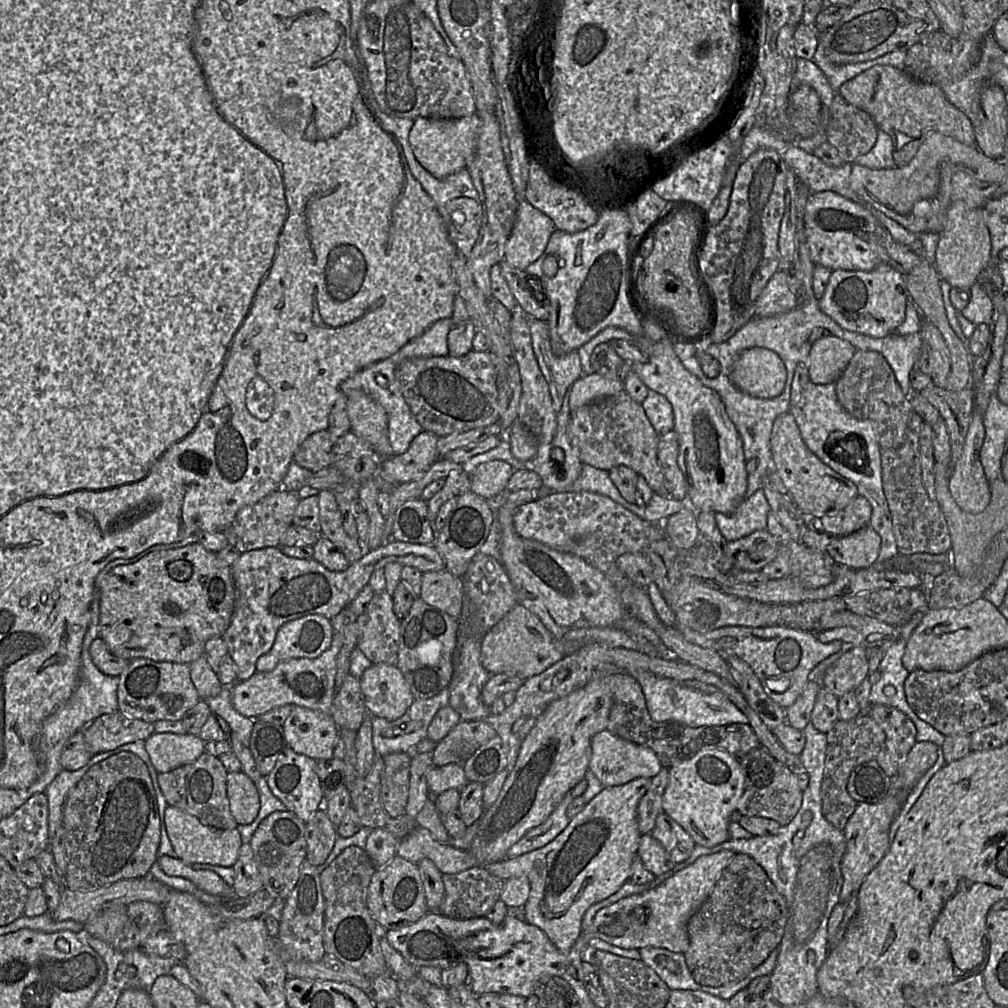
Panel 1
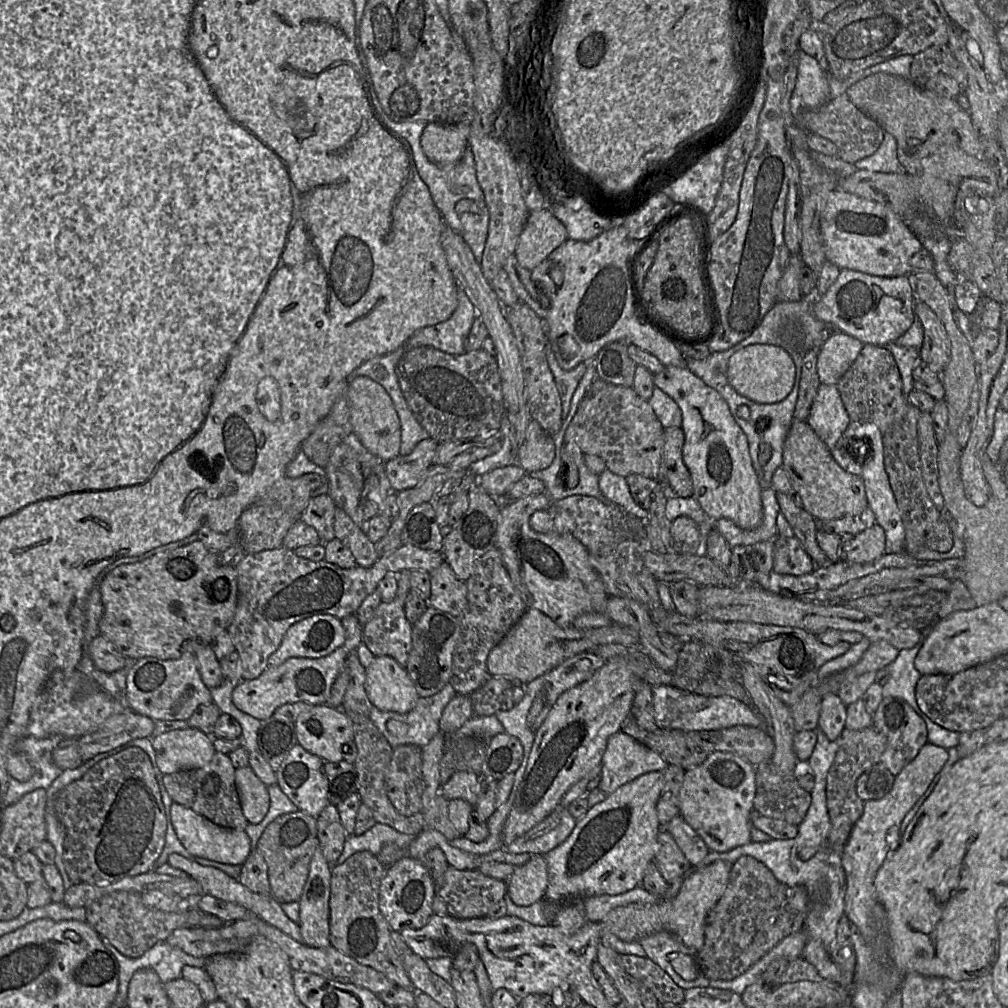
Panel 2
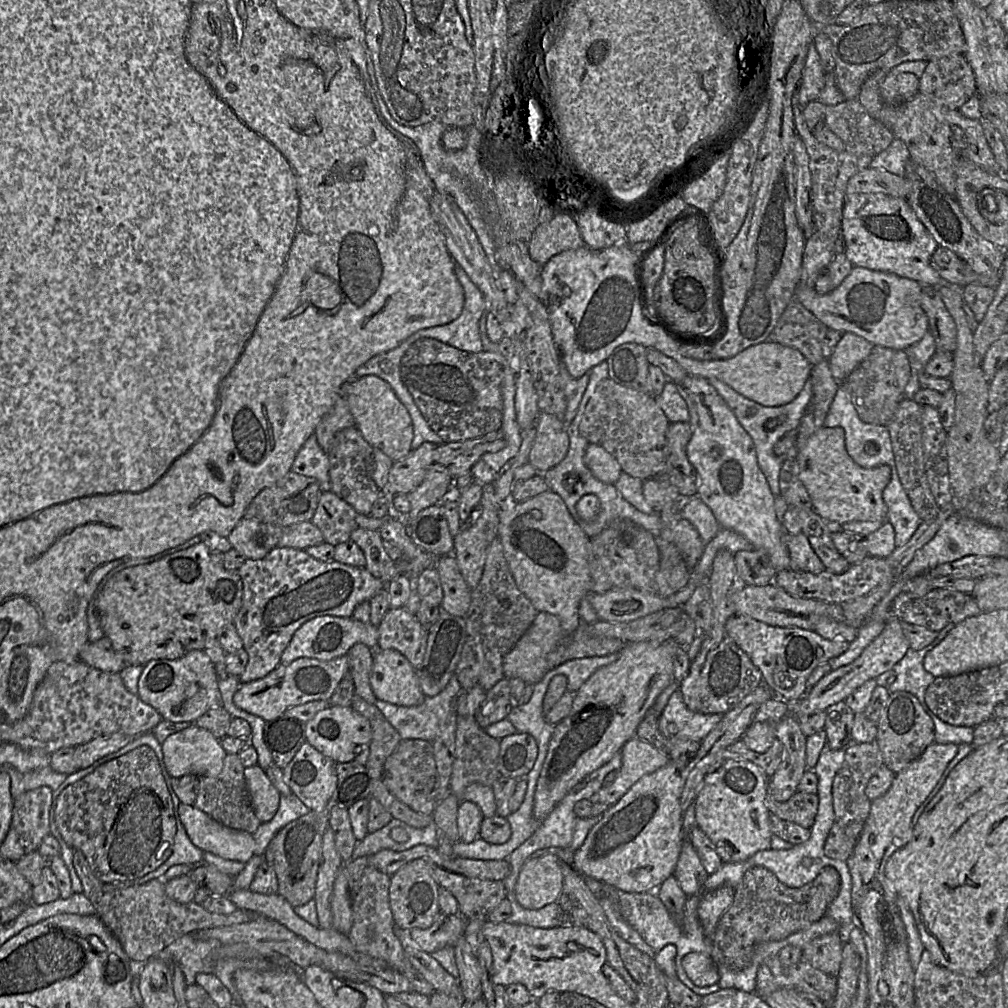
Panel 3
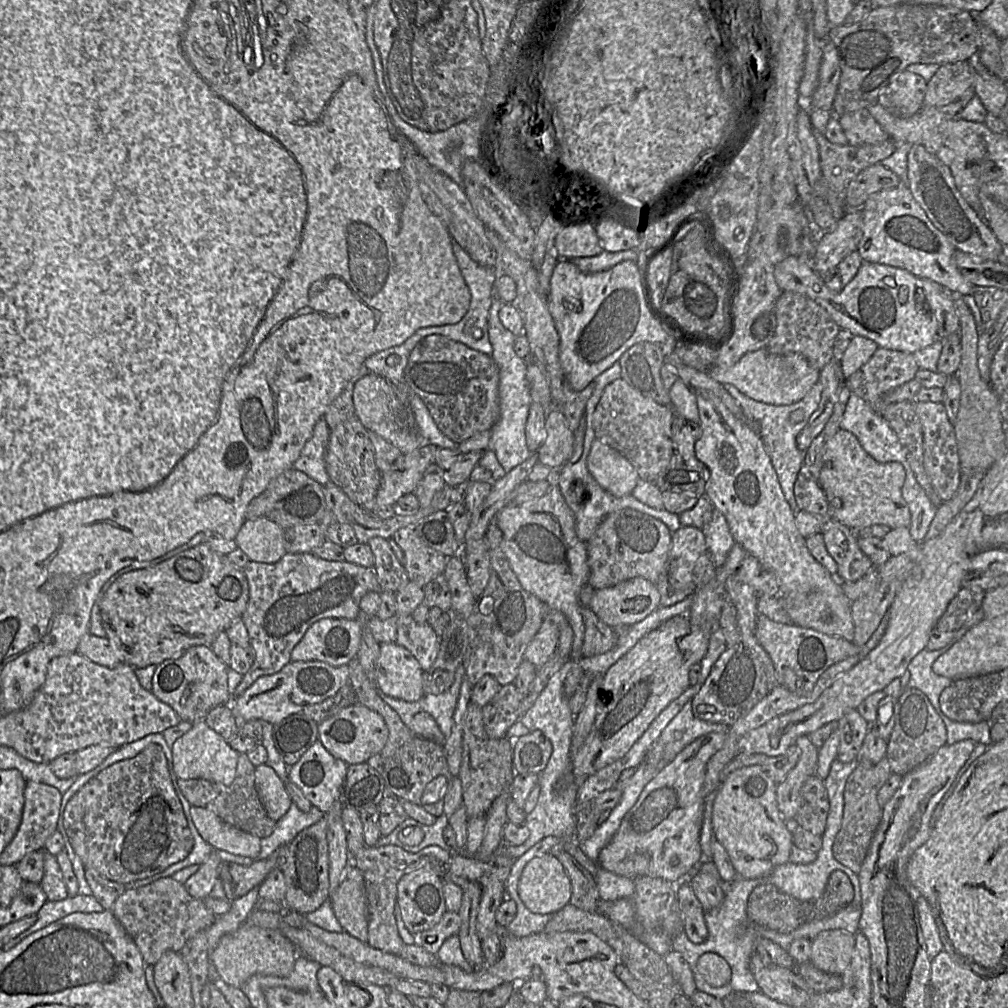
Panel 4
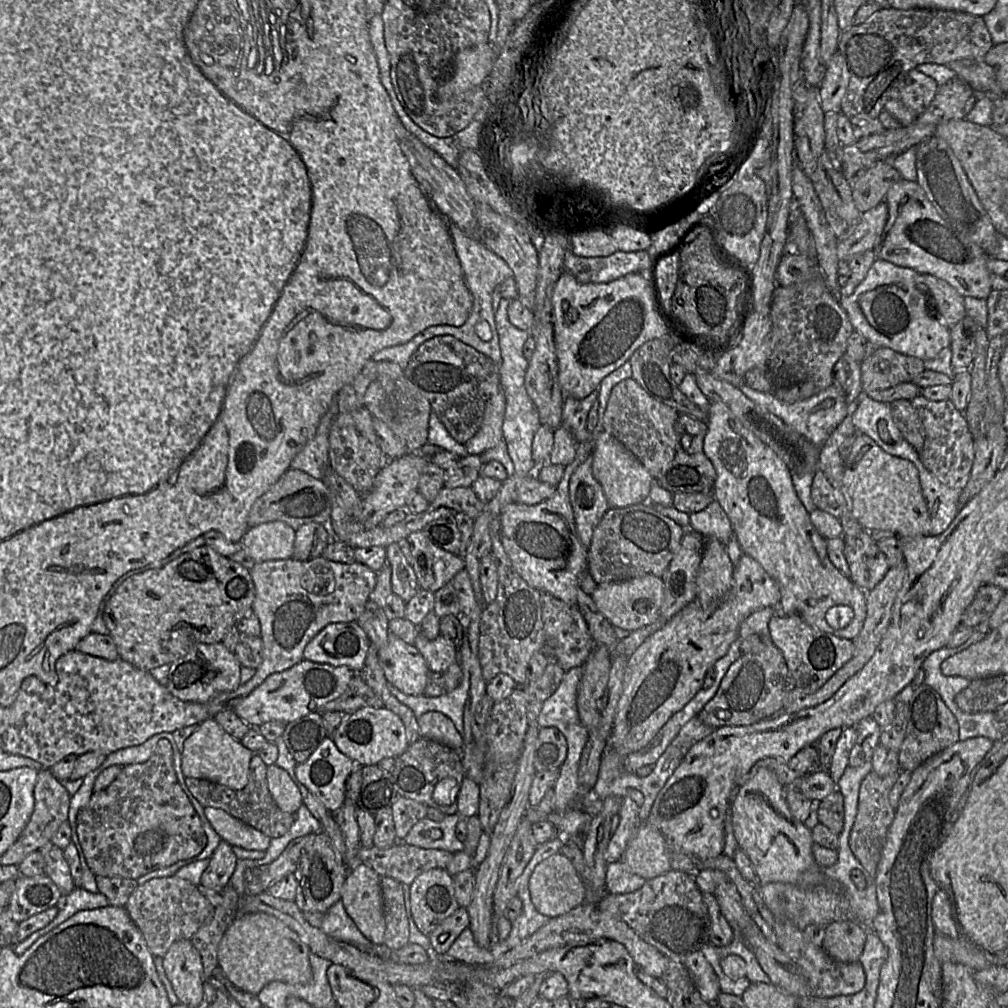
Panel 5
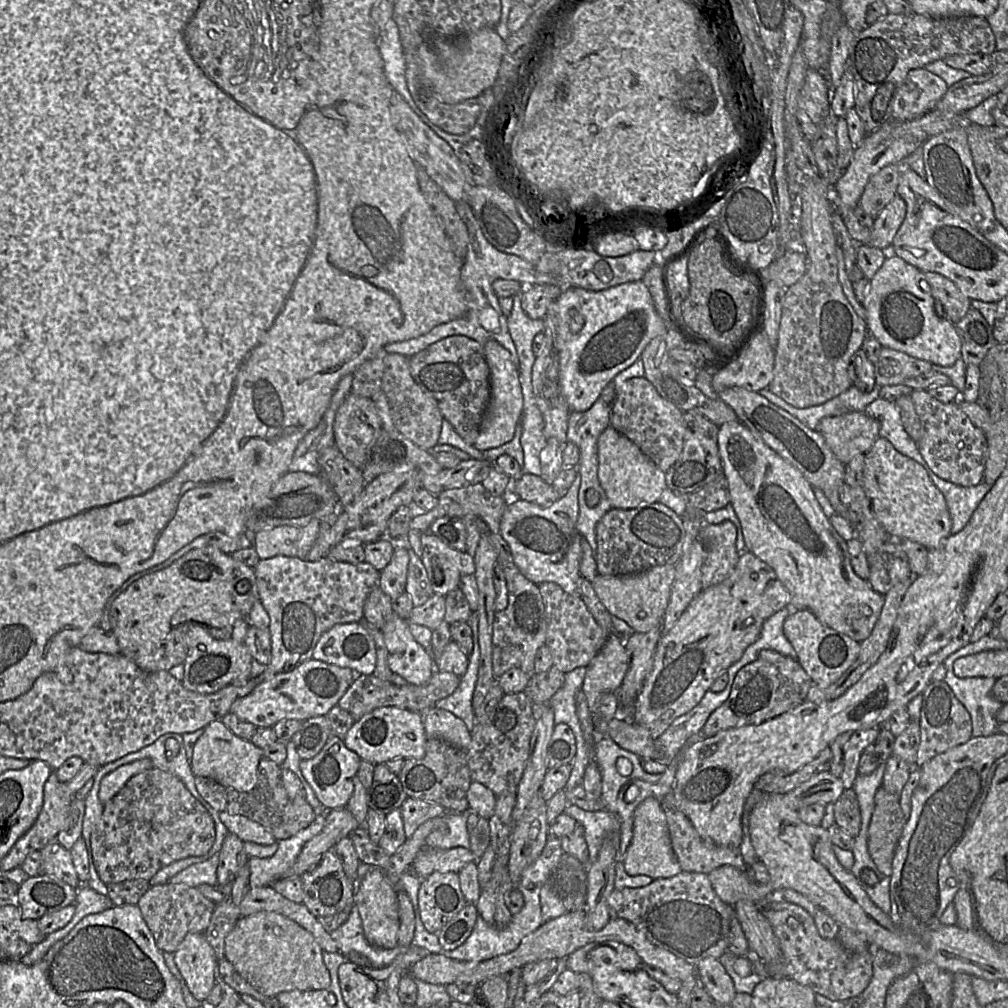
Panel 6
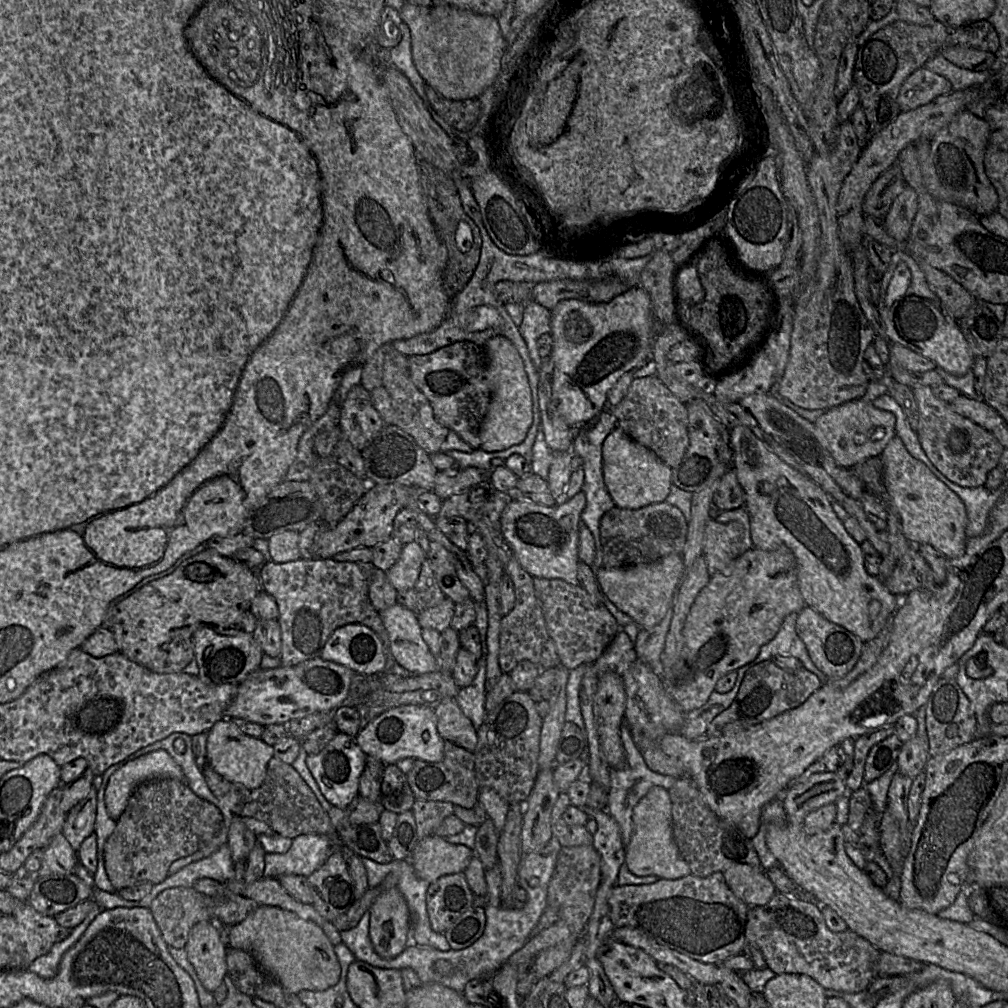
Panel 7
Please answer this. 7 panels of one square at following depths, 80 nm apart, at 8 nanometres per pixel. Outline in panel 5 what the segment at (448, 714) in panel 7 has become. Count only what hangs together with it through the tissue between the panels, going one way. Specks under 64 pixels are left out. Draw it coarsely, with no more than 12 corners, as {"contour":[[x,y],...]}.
{"contour":[[438,711],[417,719],[421,737],[464,747],[453,721]]}

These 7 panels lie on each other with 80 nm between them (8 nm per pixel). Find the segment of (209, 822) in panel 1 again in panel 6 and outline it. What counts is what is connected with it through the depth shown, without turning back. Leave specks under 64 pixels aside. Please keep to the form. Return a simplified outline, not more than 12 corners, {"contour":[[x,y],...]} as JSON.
{"contour":[[262,757],[257,784],[237,791],[195,777],[216,811],[257,822],[279,841],[316,818],[303,788],[294,799],[281,765]]}

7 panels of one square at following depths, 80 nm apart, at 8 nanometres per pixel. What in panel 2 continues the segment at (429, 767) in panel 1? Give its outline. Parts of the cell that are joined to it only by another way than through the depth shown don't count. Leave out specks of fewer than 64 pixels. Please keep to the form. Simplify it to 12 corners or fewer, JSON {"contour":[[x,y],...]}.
{"contour":[[457,771],[441,784],[440,795],[475,806],[482,779]]}

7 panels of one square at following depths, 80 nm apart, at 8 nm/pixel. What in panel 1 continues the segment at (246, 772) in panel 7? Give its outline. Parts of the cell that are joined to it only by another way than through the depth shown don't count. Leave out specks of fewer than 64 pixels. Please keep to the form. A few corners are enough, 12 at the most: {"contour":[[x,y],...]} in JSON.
{"contour":[[153,733],[145,749],[159,773],[192,763],[206,742],[192,733]]}

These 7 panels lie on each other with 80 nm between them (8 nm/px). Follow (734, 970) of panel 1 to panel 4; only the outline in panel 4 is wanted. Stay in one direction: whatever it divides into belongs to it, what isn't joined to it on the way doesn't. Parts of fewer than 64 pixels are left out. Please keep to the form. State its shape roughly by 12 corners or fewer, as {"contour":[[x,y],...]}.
{"contour":[[841,870],[822,896],[803,901],[767,881],[755,887],[747,920],[791,932],[849,904],[854,887]]}

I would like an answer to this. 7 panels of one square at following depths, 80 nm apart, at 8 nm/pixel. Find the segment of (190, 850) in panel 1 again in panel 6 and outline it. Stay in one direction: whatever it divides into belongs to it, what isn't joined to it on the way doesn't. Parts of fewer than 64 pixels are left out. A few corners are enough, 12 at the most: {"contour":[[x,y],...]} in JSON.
{"contour":[[221,811],[228,832],[243,842],[277,841],[263,826],[244,816]]}

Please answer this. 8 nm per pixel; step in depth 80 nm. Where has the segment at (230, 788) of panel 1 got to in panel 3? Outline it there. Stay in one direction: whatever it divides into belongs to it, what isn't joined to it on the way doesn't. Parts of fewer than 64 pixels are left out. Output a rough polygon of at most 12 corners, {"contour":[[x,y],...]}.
{"contour":[[258,765],[244,777],[255,815],[272,820],[281,793]]}

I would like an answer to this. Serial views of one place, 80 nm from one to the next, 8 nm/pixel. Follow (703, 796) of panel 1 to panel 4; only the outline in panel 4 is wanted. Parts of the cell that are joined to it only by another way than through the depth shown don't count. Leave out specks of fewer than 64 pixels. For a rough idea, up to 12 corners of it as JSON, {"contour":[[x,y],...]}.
{"contour":[[758,765],[724,776],[711,825],[735,871],[766,879],[794,845]]}

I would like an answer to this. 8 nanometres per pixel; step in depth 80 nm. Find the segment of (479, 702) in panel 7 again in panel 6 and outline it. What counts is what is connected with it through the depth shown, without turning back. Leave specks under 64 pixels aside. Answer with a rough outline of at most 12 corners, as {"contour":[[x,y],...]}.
{"contour":[[473,642],[467,671],[458,688],[433,707],[452,712],[473,729],[472,698],[478,677],[480,649]]}

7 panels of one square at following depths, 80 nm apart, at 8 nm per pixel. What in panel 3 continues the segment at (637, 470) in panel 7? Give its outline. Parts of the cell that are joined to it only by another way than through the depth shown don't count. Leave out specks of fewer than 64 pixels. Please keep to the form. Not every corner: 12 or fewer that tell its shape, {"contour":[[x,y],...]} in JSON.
{"contour":[[588,444],[584,464],[595,478],[615,484],[623,473],[603,447]]}

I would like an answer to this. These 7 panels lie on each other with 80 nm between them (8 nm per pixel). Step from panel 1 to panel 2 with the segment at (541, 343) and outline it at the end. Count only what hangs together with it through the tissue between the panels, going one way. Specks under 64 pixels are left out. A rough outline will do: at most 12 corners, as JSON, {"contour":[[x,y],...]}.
{"contour":[[549,344],[546,358],[561,398],[562,420],[586,372],[579,363],[562,369]]}

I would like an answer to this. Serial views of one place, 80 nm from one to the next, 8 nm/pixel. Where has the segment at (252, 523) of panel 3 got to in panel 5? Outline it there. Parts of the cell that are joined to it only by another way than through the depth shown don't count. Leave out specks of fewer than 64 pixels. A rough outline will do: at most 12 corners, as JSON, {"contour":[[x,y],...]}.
{"contour":[[273,521],[249,527],[241,543],[255,563],[293,556],[295,535]]}

